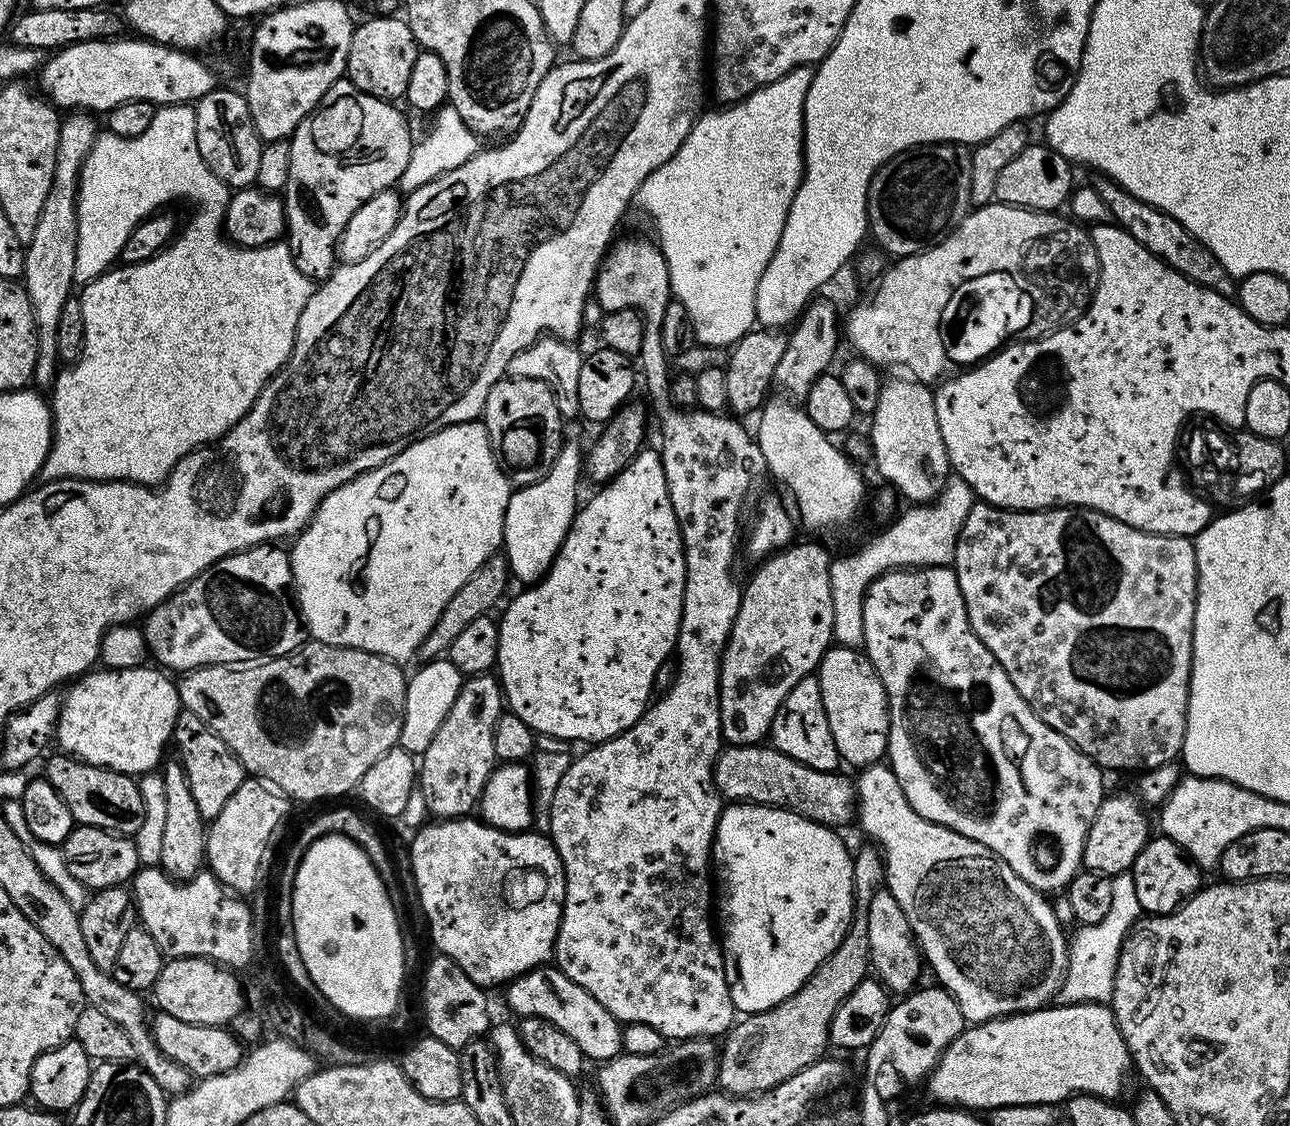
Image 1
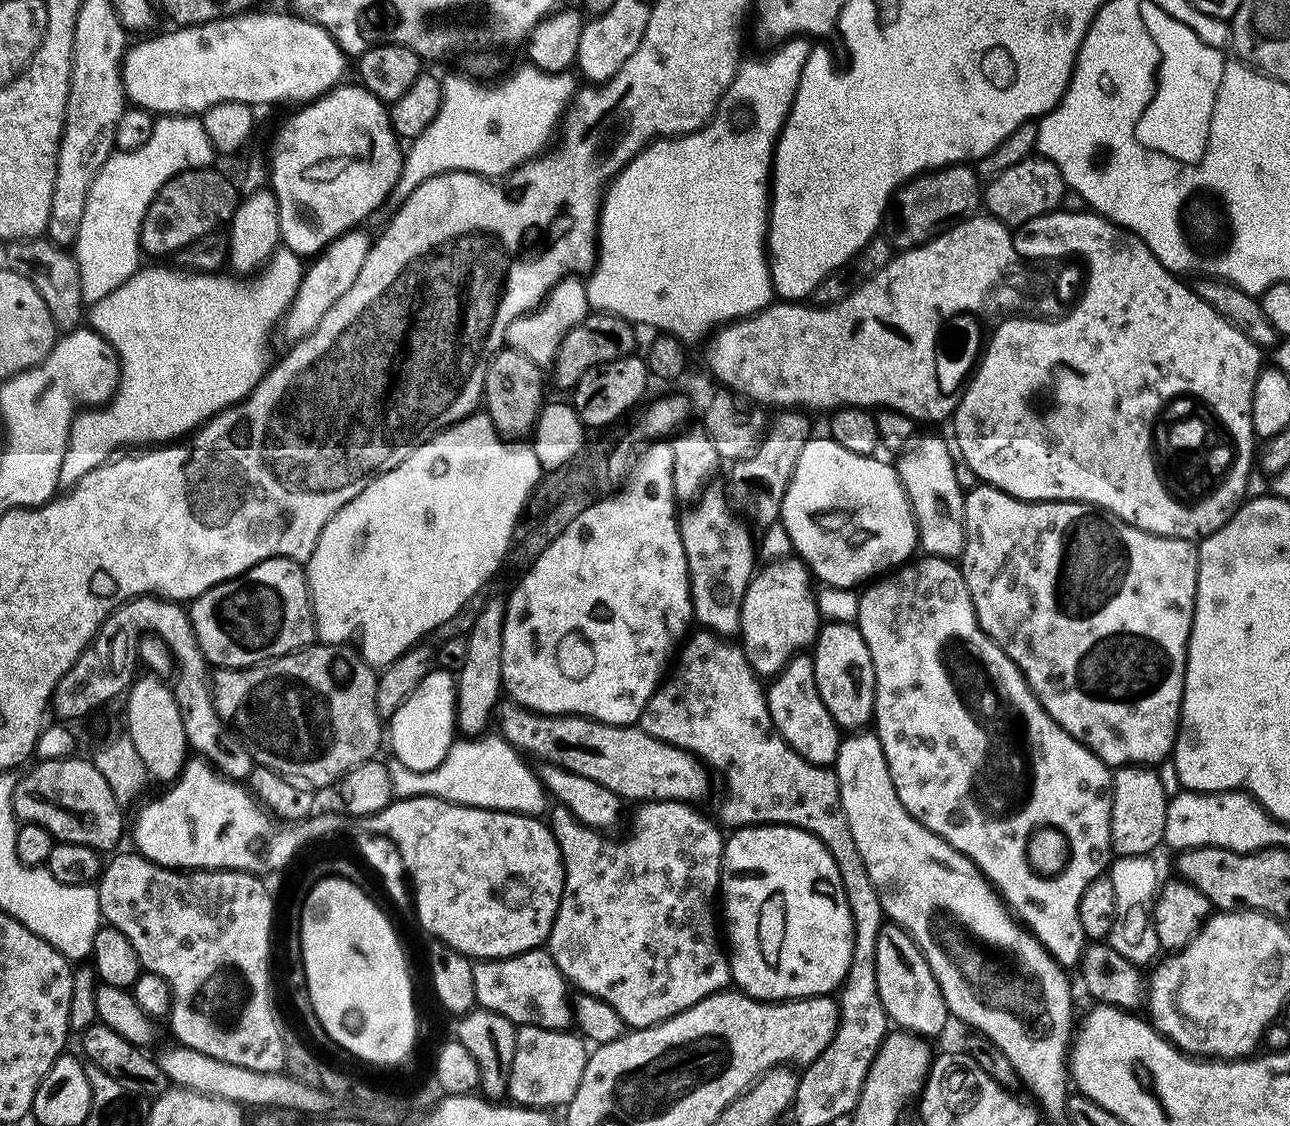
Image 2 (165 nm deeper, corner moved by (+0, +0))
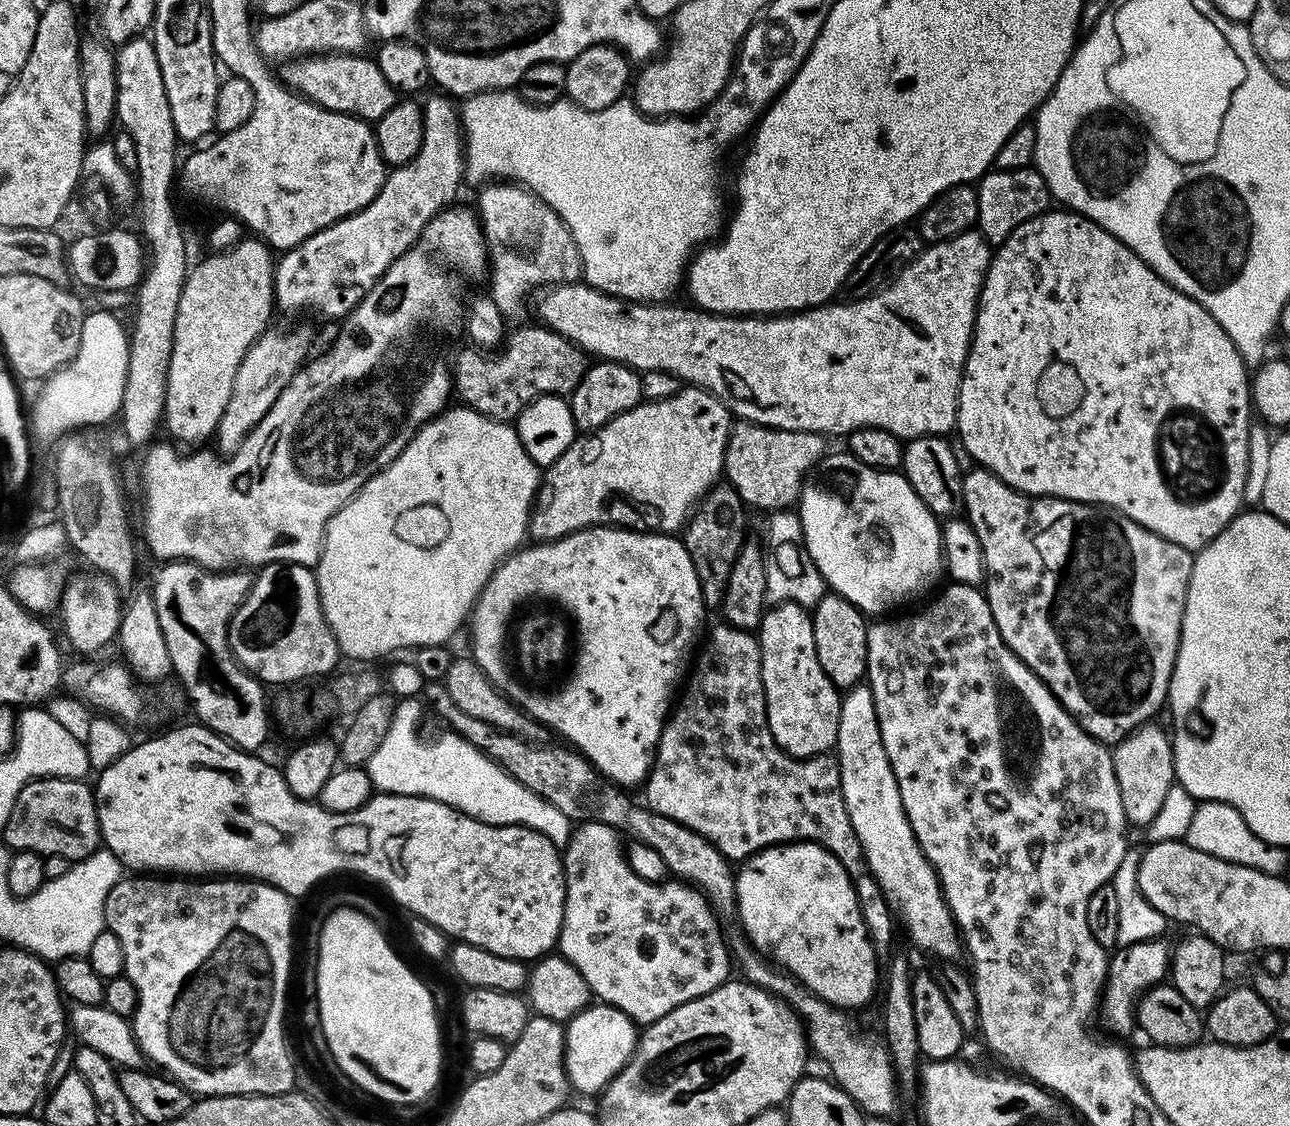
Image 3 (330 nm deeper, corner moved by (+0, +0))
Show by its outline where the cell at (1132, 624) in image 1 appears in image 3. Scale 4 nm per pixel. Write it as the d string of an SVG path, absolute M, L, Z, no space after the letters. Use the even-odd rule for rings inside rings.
M979 466L973 467L973 472L965 471L963 473L964 484L964 506L963 511L966 513L966 519L972 525L974 534L978 534L978 542L982 542L982 554L984 555L984 567L986 569L986 579L982 585L982 591L988 598L990 606L990 614L994 614L994 626L998 626L998 634L1002 634L1002 642L1006 642L1006 646L1015 654L1039 680L1047 686L1054 694L1054 698L1058 698L1058 702L1065 708L1073 718L1080 723L1080 728L1091 734L1095 740L1099 740L1105 746L1115 746L1121 740L1126 739L1131 732L1136 731L1141 724L1149 723L1153 719L1152 716L1161 707L1165 707L1168 699L1168 687L1170 686L1170 678L1172 671L1176 665L1176 655L1180 649L1180 631L1182 630L1182 618L1184 617L1184 607L1186 606L1186 598L1188 597L1188 583L1190 582L1190 574L1192 573L1193 553L1187 548L1183 548L1180 544L1169 544L1168 541L1162 539L1161 536L1155 536L1150 530L1146 530L1140 524L1135 524L1128 516L1122 515L1120 512L1113 512L1112 509L1103 506L1093 506L1091 504L1079 504L1077 500L1058 500L1054 496L1027 496L1023 492L1018 492L1010 487L1006 482L1001 480L989 472L987 468Z

